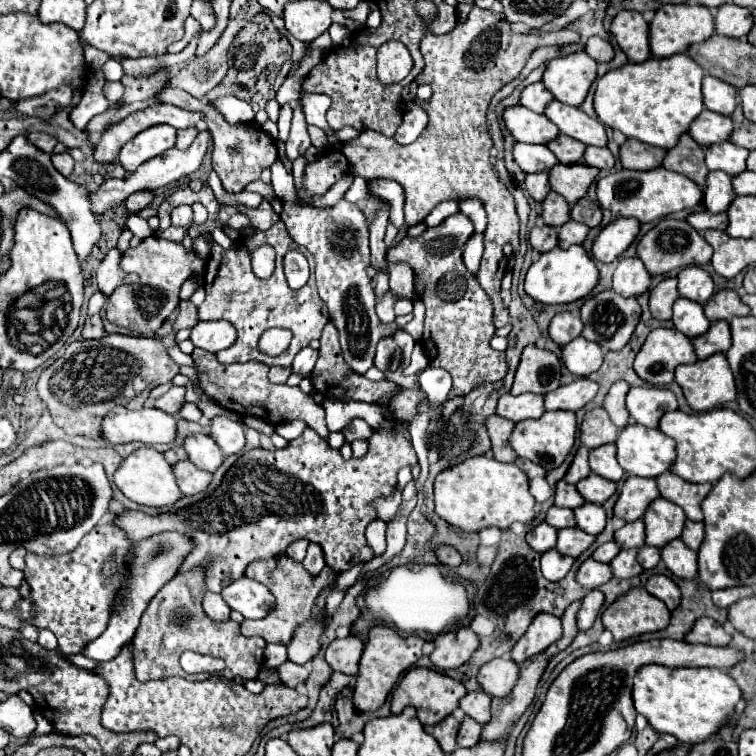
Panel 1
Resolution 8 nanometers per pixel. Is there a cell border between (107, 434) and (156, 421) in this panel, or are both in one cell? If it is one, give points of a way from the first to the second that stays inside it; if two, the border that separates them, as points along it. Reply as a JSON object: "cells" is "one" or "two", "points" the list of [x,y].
{"cells":"one","points":[[132,422]]}

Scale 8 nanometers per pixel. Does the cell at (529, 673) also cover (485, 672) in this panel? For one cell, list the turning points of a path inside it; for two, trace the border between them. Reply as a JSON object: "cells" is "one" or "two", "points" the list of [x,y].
{"cells":"two","points":[[491,697],[496,697],[497,699],[504,698],[504,696],[507,696],[512,691],[513,685],[516,685],[517,677],[520,675],[520,666]]}

